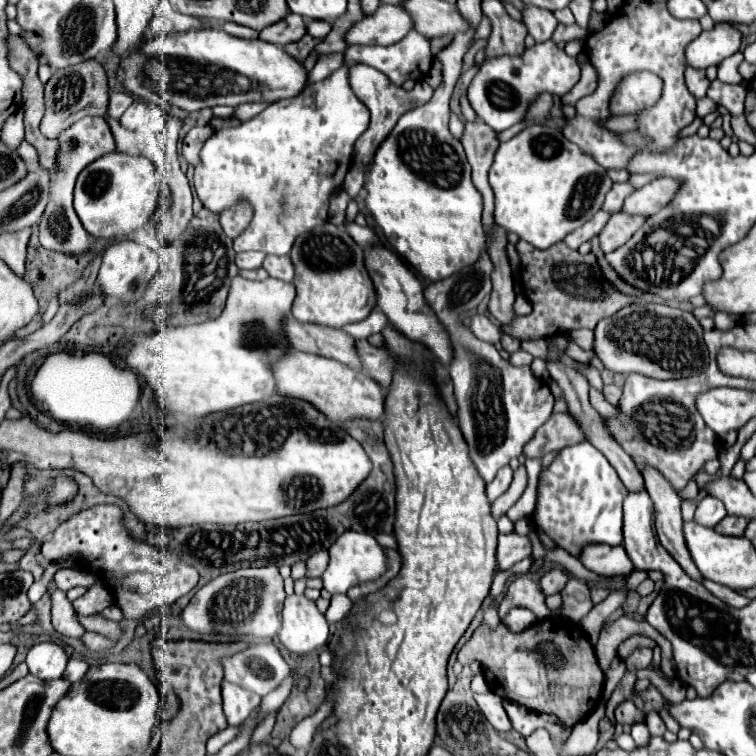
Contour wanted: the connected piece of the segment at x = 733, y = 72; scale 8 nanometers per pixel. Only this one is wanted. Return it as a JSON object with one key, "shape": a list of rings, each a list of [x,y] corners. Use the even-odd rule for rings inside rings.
{"shape":[[[736,52],[734,56],[726,58],[720,66],[718,66],[718,80],[720,82],[726,82],[726,84],[738,84],[742,80],[740,72],[738,72],[738,66],[742,64],[744,56],[742,52]]]}

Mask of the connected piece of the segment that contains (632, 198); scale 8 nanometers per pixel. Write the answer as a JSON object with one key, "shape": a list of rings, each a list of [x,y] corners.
{"shape":[[[668,178],[652,180],[640,190],[634,190],[628,196],[628,200],[624,200],[622,212],[632,216],[640,214],[648,218],[656,214],[660,208],[664,208],[664,204],[668,204],[668,200],[672,200],[674,194],[676,194],[676,180],[668,180]]]}

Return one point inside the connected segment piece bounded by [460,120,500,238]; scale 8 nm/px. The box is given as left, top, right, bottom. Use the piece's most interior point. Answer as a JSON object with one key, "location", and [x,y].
{"location":[479,140]}

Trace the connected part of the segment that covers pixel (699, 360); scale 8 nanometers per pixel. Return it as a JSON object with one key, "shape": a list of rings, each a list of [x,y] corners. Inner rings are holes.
{"shape":[[[634,302],[600,320],[594,330],[594,354],[612,372],[642,374],[656,380],[692,376],[708,364],[702,326],[694,314],[654,302]]]}

